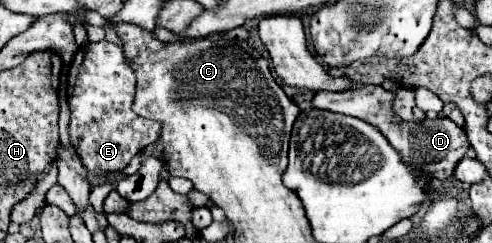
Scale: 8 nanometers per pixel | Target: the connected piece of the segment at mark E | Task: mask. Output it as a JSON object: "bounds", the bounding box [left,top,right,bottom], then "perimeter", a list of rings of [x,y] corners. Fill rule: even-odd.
{"bounds":[67,40,161,172],"perimeter":[[[101,40],[95,44],[85,44],[75,52],[67,82],[67,102],[71,108],[69,136],[75,152],[89,172],[121,172],[137,152],[159,140],[161,124],[137,116],[131,110],[133,92],[135,72],[125,60],[121,46]]]}

